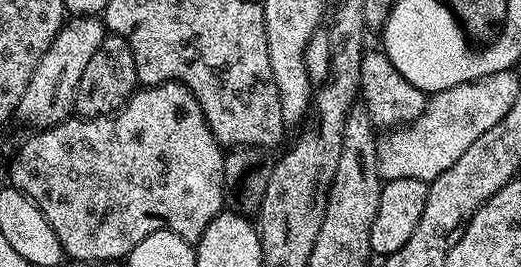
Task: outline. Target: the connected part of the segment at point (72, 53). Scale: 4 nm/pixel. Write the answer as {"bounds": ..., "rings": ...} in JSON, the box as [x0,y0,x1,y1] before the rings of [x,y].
{"bounds":[17,16,105,128],"rings":[[[71,16],[64,21],[63,29],[49,44],[45,56],[37,60],[37,68],[33,68],[33,76],[29,79],[29,88],[25,88],[25,96],[21,96],[21,104],[17,111],[18,121],[28,122],[31,128],[46,128],[72,117],[77,96],[77,84],[81,84],[81,76],[85,72],[85,64],[101,48],[105,37],[103,19],[99,16]]]}

